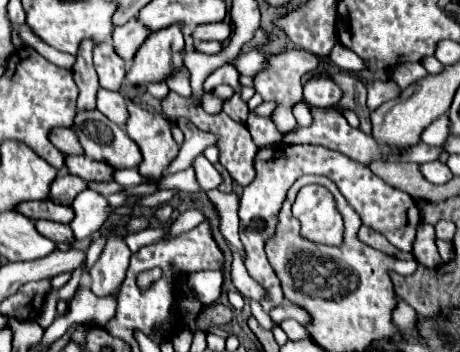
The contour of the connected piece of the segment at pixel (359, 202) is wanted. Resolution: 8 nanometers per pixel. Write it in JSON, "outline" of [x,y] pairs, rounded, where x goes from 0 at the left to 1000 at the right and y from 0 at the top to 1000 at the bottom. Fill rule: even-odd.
{"outline":[[[596,409],[596,415],[574,415],[561,426],[557,449],[552,449],[552,483],[557,483],[557,506],[530,534],[530,551],[522,563],[522,682],[535,716],[535,761],[543,773],[543,784],[570,807],[583,830],[583,852],[570,852],[570,875],[574,886],[583,886],[587,875],[604,869],[613,858],[613,818],[609,818],[609,795],[600,790],[591,756],[583,750],[583,733],[574,722],[574,688],[583,682],[583,670],[591,670],[596,648],[600,648],[600,614],[609,597],[609,580],[622,563],[626,534],[657,500],[657,494],[700,494],[713,500],[717,511],[730,517],[730,528],[739,534],[739,545],[748,551],[748,563],[757,568],[757,580],[783,608],[787,636],[809,642],[813,653],[822,653],[826,665],[839,665],[839,676],[870,710],[891,716],[896,705],[896,682],[904,670],[904,642],[913,636],[913,597],[900,580],[896,557],[887,557],[883,545],[852,534],[848,523],[839,523],[835,511],[817,506],[800,472],[739,438],[713,420],[696,420],[683,409]]]}

